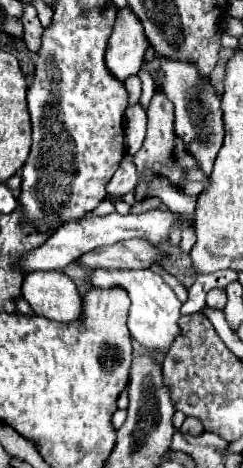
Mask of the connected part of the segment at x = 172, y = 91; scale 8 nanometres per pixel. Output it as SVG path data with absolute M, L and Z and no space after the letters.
M156 57L150 63L150 73L156 69L162 69L166 73L166 79L160 83L162 91L168 95L168 99L174 103L174 115L176 115L176 133L184 139L186 149L196 155L200 161L200 167L206 175L212 173L212 163L216 159L216 153L220 149L220 139L216 131L208 131L208 123L220 123L222 113L220 113L220 97L214 93L210 83L200 79L198 71L190 63L180 63L180 61L168 61L162 57Z

